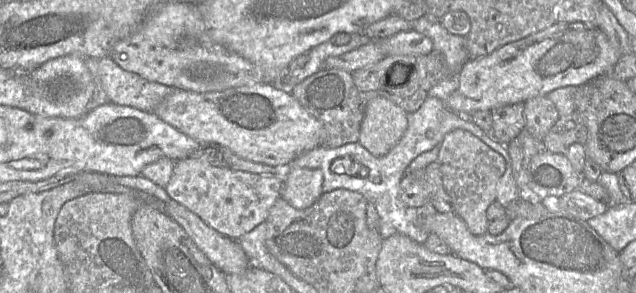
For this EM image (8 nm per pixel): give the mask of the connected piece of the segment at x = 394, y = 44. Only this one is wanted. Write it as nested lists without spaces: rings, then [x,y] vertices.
[[[415,30],[399,32],[378,40],[384,55],[427,55],[433,51],[433,42]]]

